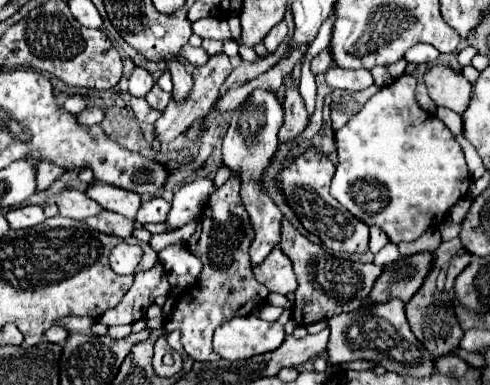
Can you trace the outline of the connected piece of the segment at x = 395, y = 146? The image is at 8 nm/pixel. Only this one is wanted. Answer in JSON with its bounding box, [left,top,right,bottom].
[331,74,471,242]

